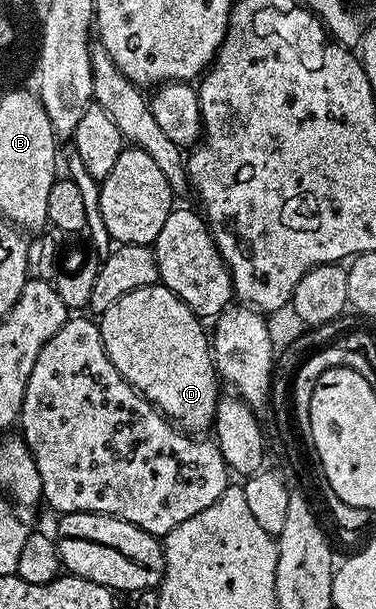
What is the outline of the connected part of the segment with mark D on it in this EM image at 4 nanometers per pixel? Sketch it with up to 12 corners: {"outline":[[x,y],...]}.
{"outline":[[160,285],[99,316],[105,352],[166,419],[205,433],[219,376],[202,320]]}

